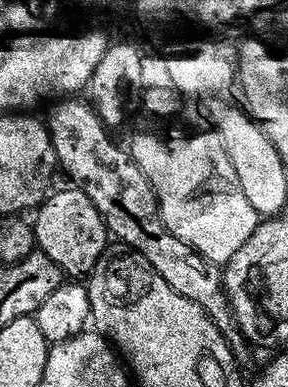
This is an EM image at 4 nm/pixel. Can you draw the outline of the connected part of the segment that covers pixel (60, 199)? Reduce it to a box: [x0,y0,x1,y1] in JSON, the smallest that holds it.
[33,186,107,278]

